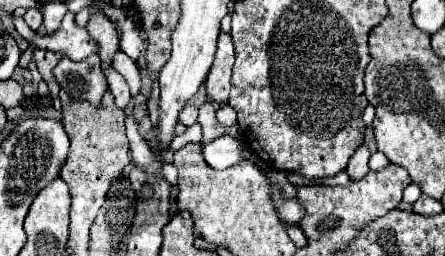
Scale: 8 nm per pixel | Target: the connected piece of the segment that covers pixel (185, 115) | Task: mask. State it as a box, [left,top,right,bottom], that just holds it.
[179,105,199,127]

